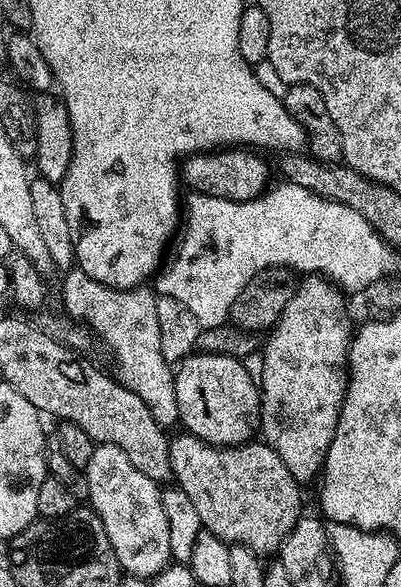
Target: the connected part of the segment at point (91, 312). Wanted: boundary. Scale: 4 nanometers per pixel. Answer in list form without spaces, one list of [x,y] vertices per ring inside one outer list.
[[[77,268],[71,269],[62,282],[62,306],[74,318],[83,318],[90,325],[89,333],[99,338],[110,349],[118,365],[117,381],[128,387],[152,412],[163,428],[177,427],[178,405],[174,387],[175,371],[160,352],[160,320],[156,316],[158,298],[149,285],[133,290],[117,290],[92,280]]]

